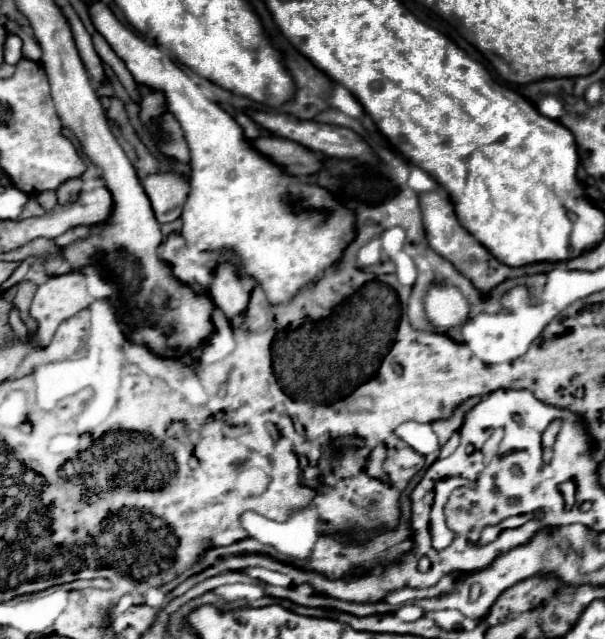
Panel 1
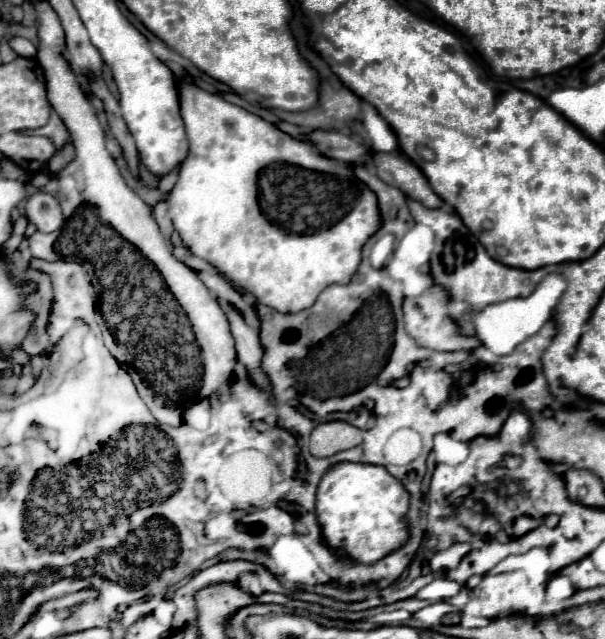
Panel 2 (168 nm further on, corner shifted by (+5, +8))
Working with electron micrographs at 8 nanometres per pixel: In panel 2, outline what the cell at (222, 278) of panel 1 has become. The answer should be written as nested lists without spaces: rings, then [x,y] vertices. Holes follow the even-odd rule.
[[[233,305],[227,307],[227,321],[229,321],[231,333],[233,333],[233,339],[235,339],[235,349],[237,349],[239,361],[245,365],[249,377],[255,379],[261,389],[267,391],[269,383],[267,383],[267,377],[261,373],[261,367],[259,367],[263,349],[259,345],[257,331],[245,323],[241,311]]]

